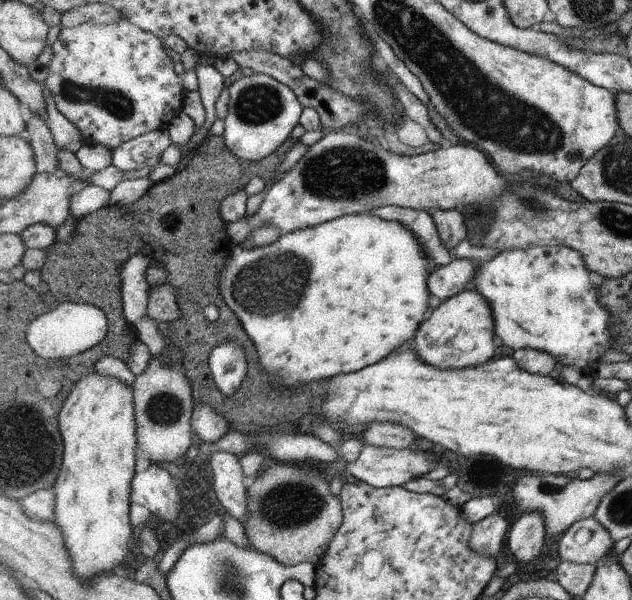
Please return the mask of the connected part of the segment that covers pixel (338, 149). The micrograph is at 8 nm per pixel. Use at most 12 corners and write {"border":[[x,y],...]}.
{"border":[[332,130],[226,224],[234,244],[390,205],[462,211],[511,190],[469,144],[417,156]]}

